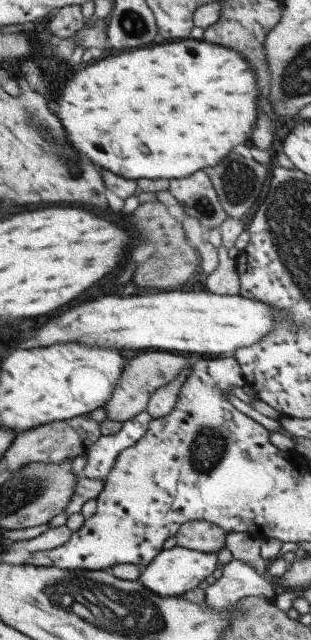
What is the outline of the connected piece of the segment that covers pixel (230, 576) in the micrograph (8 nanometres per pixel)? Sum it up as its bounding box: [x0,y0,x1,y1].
[204,557,275,610]

